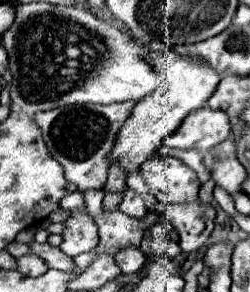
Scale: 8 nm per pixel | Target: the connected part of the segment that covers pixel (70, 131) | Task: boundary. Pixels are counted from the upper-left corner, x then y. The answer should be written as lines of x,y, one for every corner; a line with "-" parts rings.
119,102
119,104
79,104
79,106
63,106
49,112
37,112
35,122
43,130
43,140
47,144
49,154
63,166
65,178
77,186
79,192
83,190
101,190
107,182
107,168
109,168
109,152
115,144
117,132
123,122
129,118
133,110
133,102

